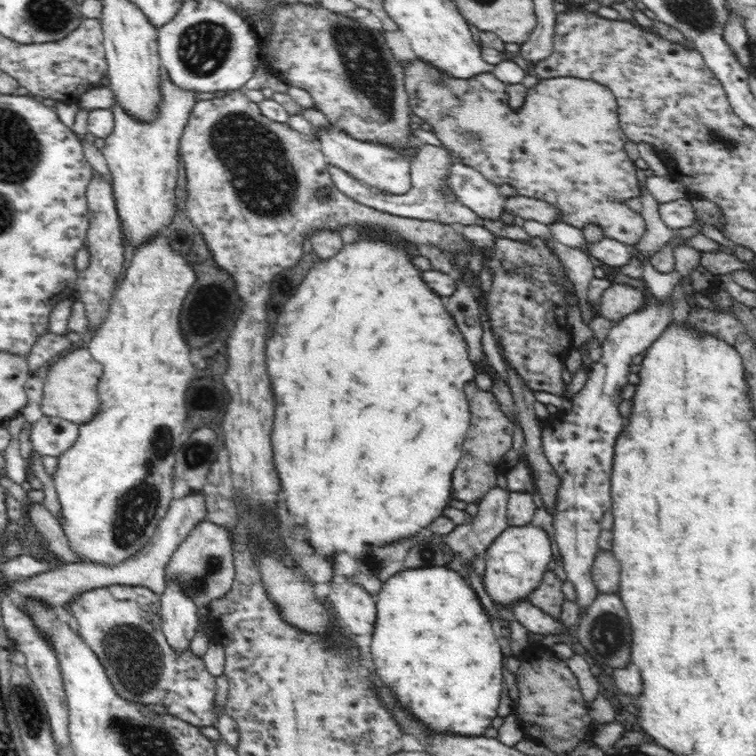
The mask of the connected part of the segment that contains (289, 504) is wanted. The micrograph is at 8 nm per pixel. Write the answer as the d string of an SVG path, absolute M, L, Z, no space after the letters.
M365 231L360 233L359 241L344 244L340 254L334 254L326 262L318 262L298 286L298 292L284 304L282 312L276 318L274 332L266 342L266 362L276 400L276 420L271 446L275 469L282 480L282 492L290 496L284 500L286 508L290 510L290 518L298 526L302 526L304 538L315 552L335 558L332 566L333 577L342 577L344 581L364 589L362 582L374 580L374 574L380 574L380 570L356 562L360 554L370 554L380 568L380 564L386 562L388 546L411 538L410 536L418 532L427 532L430 523L440 518L444 508L448 506L452 474L460 458L464 456L462 444L465 442L471 420L469 403L462 390L467 382L474 381L476 371L468 356L467 343L456 321L446 310L446 298L434 293L422 281L422 272L412 264L413 258L410 258L408 250L400 244L388 243L388 238L382 239L382 235Z

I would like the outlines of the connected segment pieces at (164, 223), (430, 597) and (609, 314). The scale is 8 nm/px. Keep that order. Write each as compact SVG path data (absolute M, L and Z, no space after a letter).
M162 66L160 93L162 100L158 104L158 116L150 122L140 122L129 116L121 106L112 104L110 109L114 113L114 130L105 138L101 149L111 172L110 181L121 220L123 240L135 249L148 242L154 234L163 232L174 218L179 142L196 104L196 92L178 88Z
M444 566L404 568L383 582L374 596L376 624L371 655L377 680L394 691L400 705L430 731L482 736L496 718L502 694L505 656L494 635L490 615L462 575Z
M612 283L602 295L600 316L616 323L627 314L642 308L644 304L644 292L628 284Z

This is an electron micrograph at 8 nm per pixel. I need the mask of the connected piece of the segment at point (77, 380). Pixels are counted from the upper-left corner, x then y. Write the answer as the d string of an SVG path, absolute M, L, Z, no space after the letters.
M76 348L61 356L50 366L43 381L42 413L76 423L85 423L98 414L99 396L97 384L103 375L103 366L86 348Z

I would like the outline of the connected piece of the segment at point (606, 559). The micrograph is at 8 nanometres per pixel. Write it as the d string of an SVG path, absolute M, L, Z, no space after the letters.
M599 549L593 561L591 577L600 593L619 594L620 563L611 550Z

